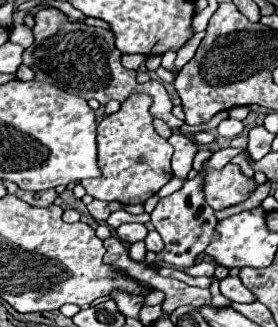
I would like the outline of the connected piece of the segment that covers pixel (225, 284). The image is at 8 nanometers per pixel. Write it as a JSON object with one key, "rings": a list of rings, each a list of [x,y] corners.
{"rings":[[[231,275],[221,279],[221,293],[229,301],[255,301],[251,291],[247,291],[247,287],[243,287],[241,279],[239,277],[231,277]]]}

